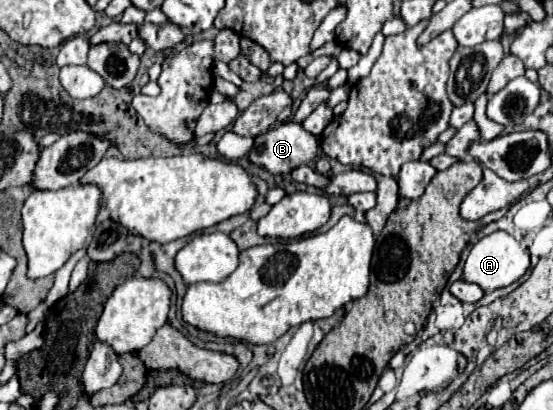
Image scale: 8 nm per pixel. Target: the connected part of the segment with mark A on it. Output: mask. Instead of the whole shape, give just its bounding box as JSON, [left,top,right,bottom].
[464,231,530,293]

